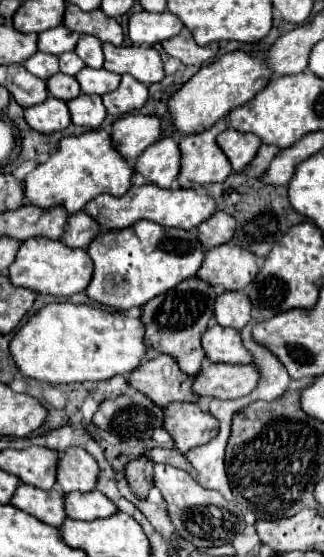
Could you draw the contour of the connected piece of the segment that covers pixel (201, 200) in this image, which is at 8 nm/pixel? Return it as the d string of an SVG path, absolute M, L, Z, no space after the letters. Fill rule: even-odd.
M152 182L134 186L120 198L110 196L110 194L100 194L92 202L88 202L86 208L88 208L90 216L96 222L100 222L100 226L104 226L104 228L128 228L134 222L144 218L144 220L158 222L160 226L174 226L174 228L190 230L190 228L198 226L200 222L208 220L216 212L216 204L212 202L212 198L208 198L206 192L198 192L194 188L168 190L168 188L160 188Z

